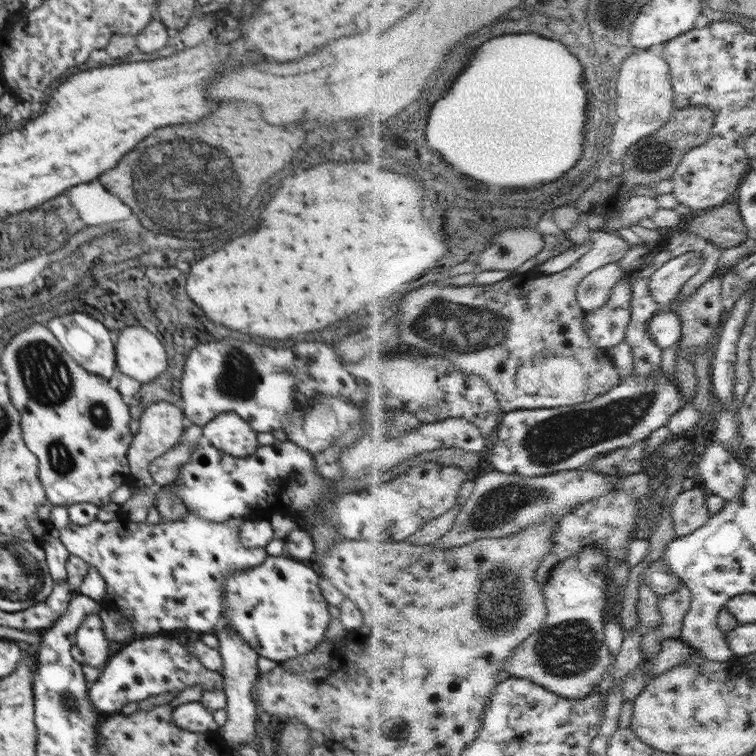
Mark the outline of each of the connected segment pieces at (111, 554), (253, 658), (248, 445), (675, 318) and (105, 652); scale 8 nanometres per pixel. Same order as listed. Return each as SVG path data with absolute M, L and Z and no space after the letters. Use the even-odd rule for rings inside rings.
M188 511L182 520L159 524L148 522L95 522L87 526L69 523L59 530L60 541L71 555L80 557L90 567L94 567L105 581L105 599L112 602L118 611L124 612L134 626L134 633L155 636L163 631L178 628L188 632L193 638L210 633L222 622L224 609L223 581L234 571L250 569L264 563L268 554L264 549L249 549L241 544L241 527L249 517L210 522L195 512Z
M220 627L219 631L214 632L214 634L219 639L217 650L224 668L220 673L224 678L223 691L226 693L227 705L225 709L228 715L228 720L218 729L222 733L223 740L226 740L228 746L234 748L237 752L242 743L253 742L257 734L255 728L257 712L252 692L254 691L255 681L260 673L260 668L258 668L260 657L255 654L255 651L240 636L236 636L232 630Z
M220 413L202 426L212 446L236 458L248 457L259 447L257 432L236 413Z
M660 310L656 314L656 318L650 320L650 331L656 337L656 343L660 347L670 348L676 347L683 338L683 322L682 315L678 310L664 311Z
M99 614L84 618L76 633L76 646L84 655L84 665L103 668L112 656L111 646L104 635L103 622Z

